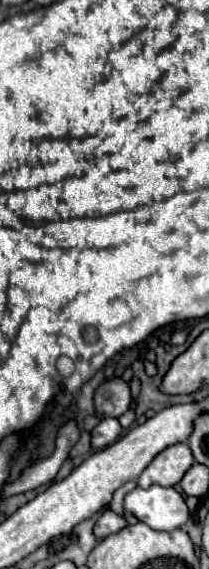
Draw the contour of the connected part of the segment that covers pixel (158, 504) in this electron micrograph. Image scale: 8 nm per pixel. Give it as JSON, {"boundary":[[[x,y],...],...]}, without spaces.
{"boundary":[[[151,485],[147,489],[135,487],[131,493],[125,495],[125,511],[131,511],[139,521],[147,523],[155,531],[179,529],[189,519],[189,509],[183,495],[173,487],[161,487],[161,485]]]}

